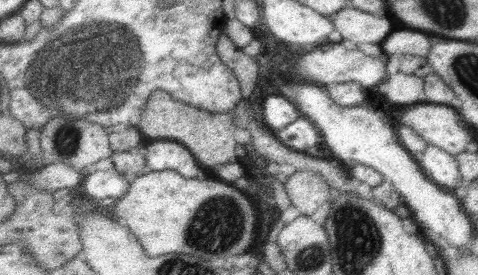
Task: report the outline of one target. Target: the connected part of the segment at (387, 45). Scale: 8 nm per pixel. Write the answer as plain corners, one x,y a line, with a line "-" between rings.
392,31
382,43
382,55
390,57
400,57
400,55
418,55
418,57
426,57
428,51
432,47
432,39
428,39
428,35
420,33
420,31

